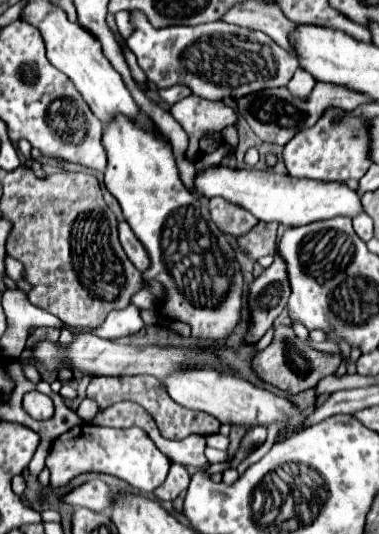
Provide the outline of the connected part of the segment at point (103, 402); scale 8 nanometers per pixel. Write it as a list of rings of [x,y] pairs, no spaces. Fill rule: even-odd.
[[[100,376],[100,378],[92,378],[92,386],[88,386],[88,398],[98,404],[98,410],[108,408],[114,402],[124,402],[124,400],[140,404],[154,418],[160,434],[168,440],[184,440],[190,434],[210,436],[210,434],[218,434],[218,430],[220,430],[220,422],[214,420],[214,416],[210,416],[206,412],[190,412],[188,408],[174,404],[174,400],[170,400],[170,396],[166,396],[166,388],[162,386],[162,382],[158,378],[152,378],[152,376],[122,376],[122,378]]]

